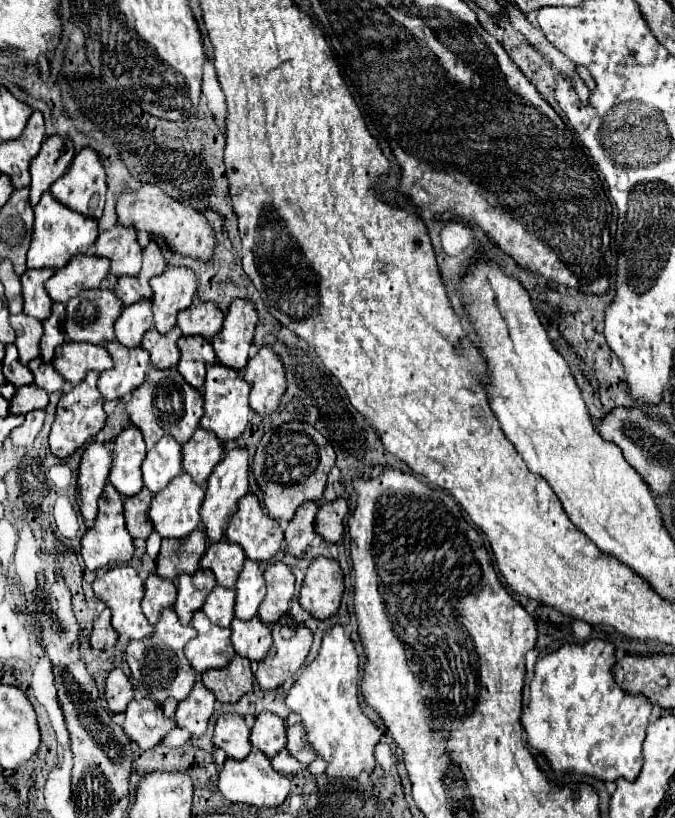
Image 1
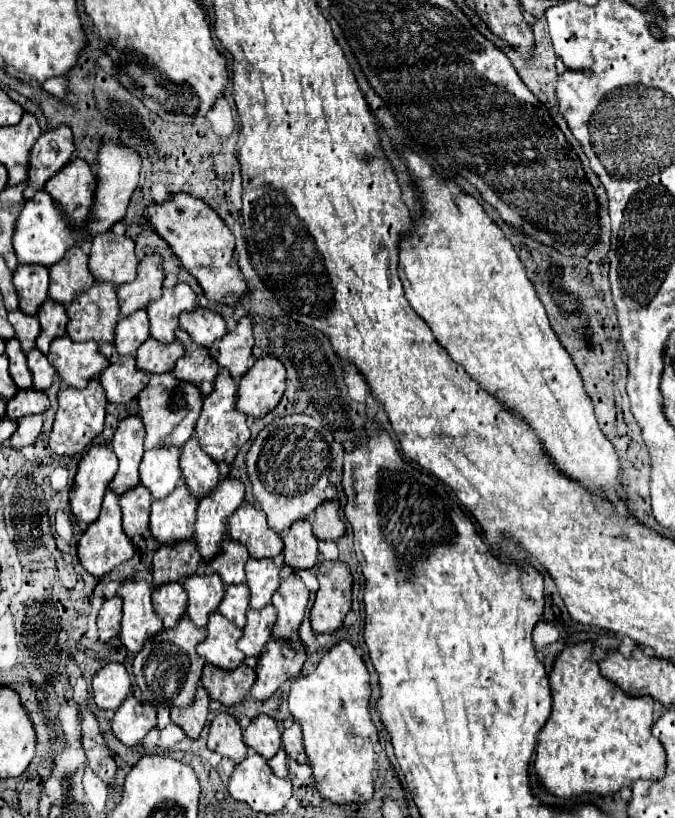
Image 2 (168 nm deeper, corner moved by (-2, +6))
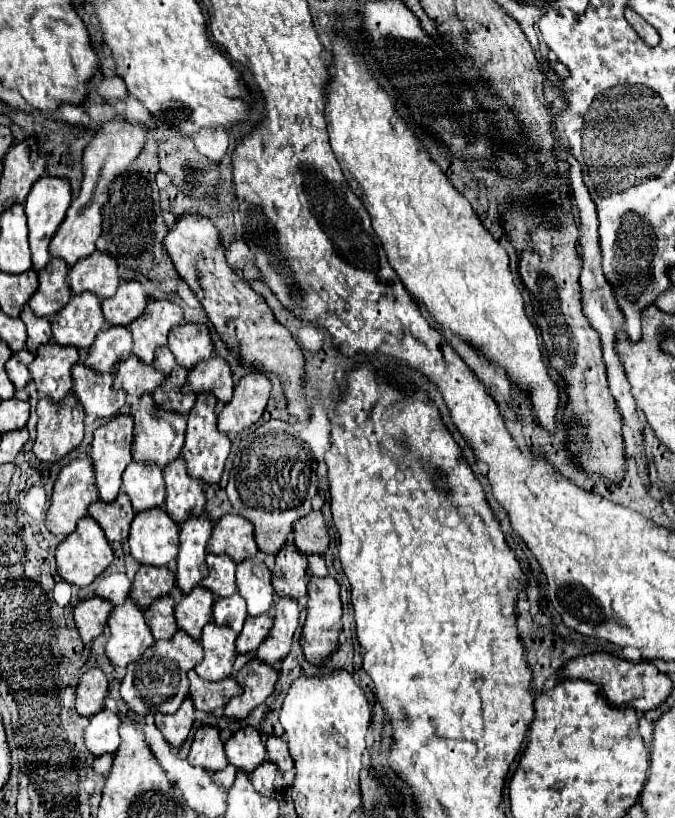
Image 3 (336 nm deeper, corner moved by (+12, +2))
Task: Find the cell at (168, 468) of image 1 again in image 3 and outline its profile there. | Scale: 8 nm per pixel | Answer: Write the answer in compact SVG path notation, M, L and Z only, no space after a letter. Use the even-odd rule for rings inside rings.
M132 461L122 475L122 489L126 495L130 495L136 513L152 507L164 507L166 487L162 469L152 463L142 465Z

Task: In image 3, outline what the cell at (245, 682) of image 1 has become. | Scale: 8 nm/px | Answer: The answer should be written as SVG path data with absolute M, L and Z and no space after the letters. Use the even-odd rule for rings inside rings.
M196 671L188 673L190 679L190 693L188 697L192 699L194 707L206 713L212 713L212 709L224 707L230 697L242 693L242 687L236 683L234 677L228 677L224 681L206 681L196 675Z

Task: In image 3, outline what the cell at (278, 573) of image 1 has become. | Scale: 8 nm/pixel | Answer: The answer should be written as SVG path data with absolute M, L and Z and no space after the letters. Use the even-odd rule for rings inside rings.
M282 597L272 609L274 613L274 627L268 639L258 647L256 657L264 661L266 665L276 665L282 661L290 649L292 649L292 637L298 629L298 619L300 619L300 607L294 599Z

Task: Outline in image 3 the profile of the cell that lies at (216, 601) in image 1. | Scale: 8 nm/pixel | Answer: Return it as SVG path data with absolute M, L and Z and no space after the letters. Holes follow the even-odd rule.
M234 593L232 597L222 597L214 601L214 623L226 625L236 633L240 633L246 617L248 617L246 601L242 601L238 593Z

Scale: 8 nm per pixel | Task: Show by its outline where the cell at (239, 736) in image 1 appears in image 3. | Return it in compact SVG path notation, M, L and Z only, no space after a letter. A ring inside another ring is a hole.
M202 725L192 741L188 763L194 767L204 767L208 771L220 771L228 765L228 759L224 755L224 743L218 735L220 731L212 725Z

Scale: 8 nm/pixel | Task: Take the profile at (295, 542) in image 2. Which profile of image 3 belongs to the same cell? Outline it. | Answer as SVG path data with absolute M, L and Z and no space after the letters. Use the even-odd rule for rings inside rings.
M286 543L276 555L276 567L272 571L272 585L276 595L300 599L306 597L306 571L308 561L304 553L298 553L294 543Z

